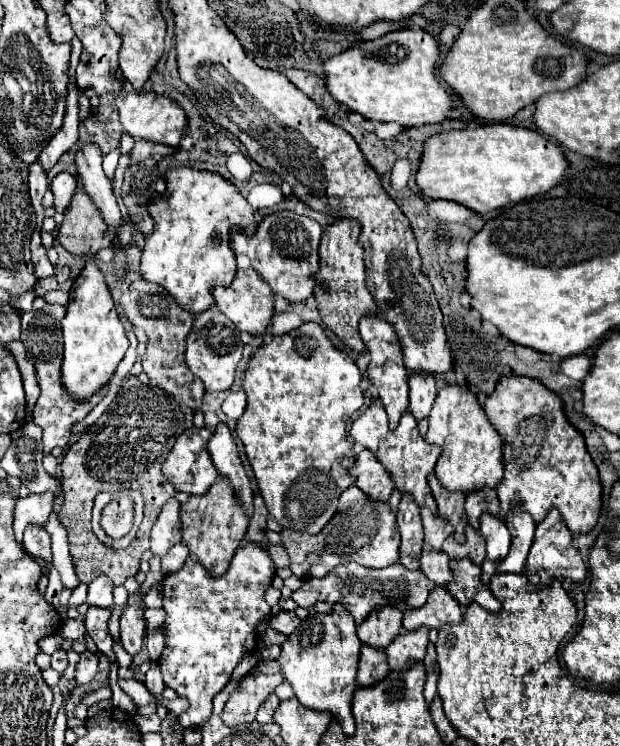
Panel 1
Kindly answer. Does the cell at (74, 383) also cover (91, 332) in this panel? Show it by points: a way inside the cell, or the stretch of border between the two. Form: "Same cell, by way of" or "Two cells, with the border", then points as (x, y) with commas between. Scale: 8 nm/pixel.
Same cell, by way of (74, 356)

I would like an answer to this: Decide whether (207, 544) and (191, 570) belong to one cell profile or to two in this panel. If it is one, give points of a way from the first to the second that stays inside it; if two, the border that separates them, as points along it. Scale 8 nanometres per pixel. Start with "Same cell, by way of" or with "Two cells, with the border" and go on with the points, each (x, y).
Two cells, with the border (190, 555), (194, 556), (213, 576), (219, 577), (223, 576), (229, 569), (231, 560), (240, 546)

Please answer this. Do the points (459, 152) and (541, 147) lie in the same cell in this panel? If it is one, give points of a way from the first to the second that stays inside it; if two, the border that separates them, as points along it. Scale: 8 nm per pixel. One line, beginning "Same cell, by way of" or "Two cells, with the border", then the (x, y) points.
Same cell, by way of (497, 159)

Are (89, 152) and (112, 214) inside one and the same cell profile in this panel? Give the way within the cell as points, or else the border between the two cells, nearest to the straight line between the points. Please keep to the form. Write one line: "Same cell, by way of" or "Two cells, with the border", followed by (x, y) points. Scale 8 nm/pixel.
Same cell, by way of (98, 183)

